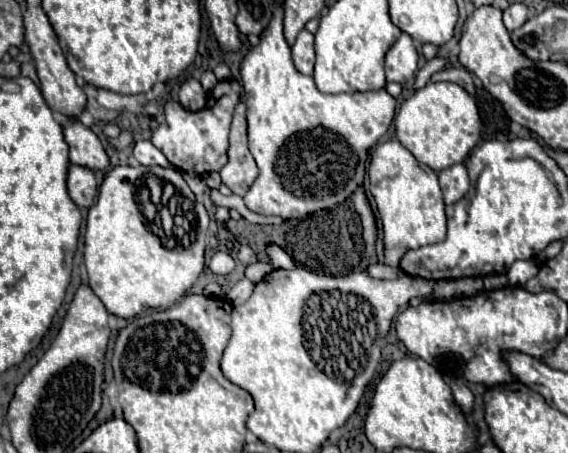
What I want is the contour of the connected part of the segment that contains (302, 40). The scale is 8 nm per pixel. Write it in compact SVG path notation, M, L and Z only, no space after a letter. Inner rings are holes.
M303 29L299 35L297 35L297 41L295 45L291 47L291 53L293 53L293 61L295 61L295 67L297 71L305 73L305 75L313 75L313 65L315 65L315 51L313 51L313 35Z

